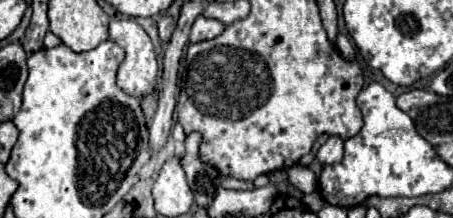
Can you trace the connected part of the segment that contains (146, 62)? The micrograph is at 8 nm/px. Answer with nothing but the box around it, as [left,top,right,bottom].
[109,18,159,98]

